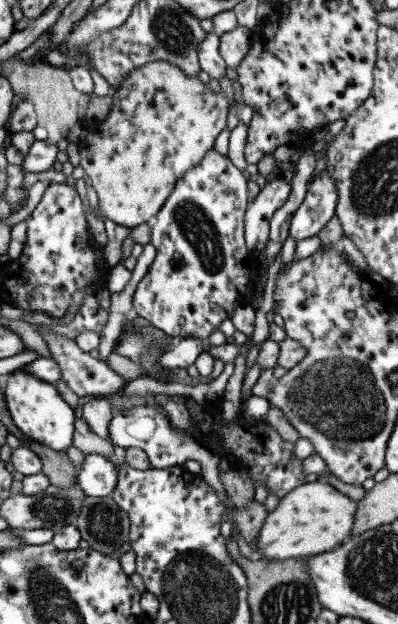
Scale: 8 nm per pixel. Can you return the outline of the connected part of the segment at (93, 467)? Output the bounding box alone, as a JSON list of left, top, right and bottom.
[77,454,118,496]

